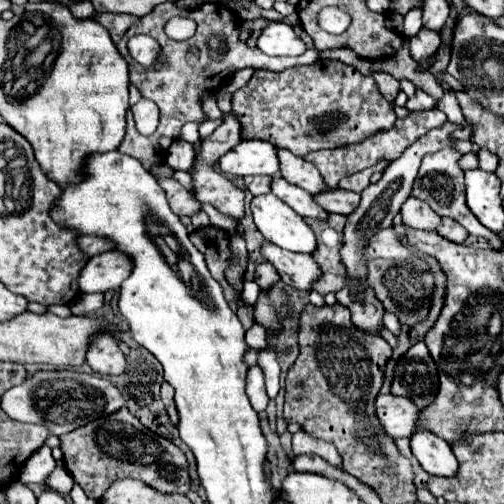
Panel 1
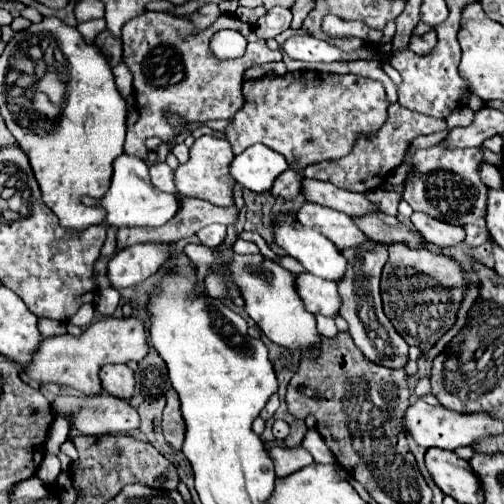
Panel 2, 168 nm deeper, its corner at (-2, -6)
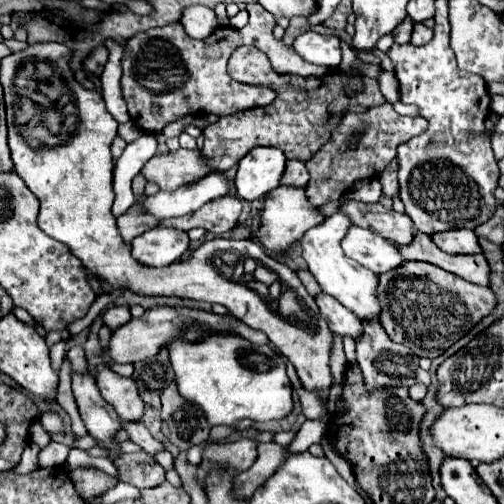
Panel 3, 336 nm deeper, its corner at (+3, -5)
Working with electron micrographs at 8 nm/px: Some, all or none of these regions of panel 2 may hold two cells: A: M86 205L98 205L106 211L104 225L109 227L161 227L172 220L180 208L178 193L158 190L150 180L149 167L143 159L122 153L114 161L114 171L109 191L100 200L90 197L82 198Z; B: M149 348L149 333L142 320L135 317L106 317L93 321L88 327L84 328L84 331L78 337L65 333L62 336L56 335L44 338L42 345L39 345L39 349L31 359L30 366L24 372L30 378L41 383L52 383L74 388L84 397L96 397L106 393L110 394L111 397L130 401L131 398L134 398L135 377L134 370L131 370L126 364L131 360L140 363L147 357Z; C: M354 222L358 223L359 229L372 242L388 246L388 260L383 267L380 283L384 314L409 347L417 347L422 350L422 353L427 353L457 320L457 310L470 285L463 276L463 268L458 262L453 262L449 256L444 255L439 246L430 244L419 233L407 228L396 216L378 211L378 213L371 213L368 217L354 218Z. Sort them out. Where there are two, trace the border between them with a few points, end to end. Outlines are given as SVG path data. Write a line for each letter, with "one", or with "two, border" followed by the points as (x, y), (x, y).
A: one
B: two, border (125, 364), (107, 363), (99, 370), (98, 377), (101, 389), (104, 392)
C: two, border (388, 247), (391, 244), (404, 244), (409, 248), (424, 248), (443, 255)

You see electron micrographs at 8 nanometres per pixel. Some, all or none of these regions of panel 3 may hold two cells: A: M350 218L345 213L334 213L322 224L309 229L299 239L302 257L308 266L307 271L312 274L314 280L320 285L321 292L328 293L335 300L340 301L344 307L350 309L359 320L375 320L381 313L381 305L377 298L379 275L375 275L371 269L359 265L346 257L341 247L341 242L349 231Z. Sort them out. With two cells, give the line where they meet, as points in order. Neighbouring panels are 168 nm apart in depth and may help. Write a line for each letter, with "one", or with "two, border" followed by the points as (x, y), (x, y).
A: one

